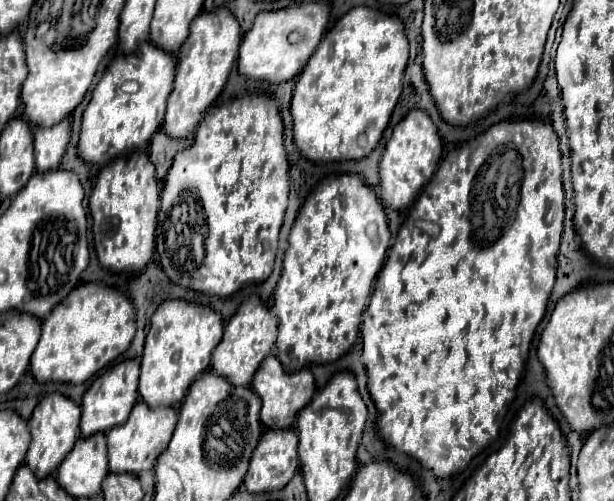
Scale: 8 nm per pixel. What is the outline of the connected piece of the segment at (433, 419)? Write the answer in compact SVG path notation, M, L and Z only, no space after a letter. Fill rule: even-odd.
M550 118L504 120L490 126L484 134L476 136L474 140L450 150L438 164L434 178L426 184L426 190L422 190L422 194L418 196L418 202L414 202L410 210L412 226L400 226L398 236L392 248L388 250L386 264L376 276L370 304L362 314L362 342L364 342L362 360L368 372L368 390L378 408L378 424L380 424L378 430L388 444L416 458L422 466L432 470L436 478L448 478L456 472L462 472L468 466L468 462L498 436L506 408L514 400L516 384L528 358L534 330L542 320L542 316L546 314L546 304L556 278L556 254L560 248L562 220L564 220L564 188L562 188L560 156L562 156L560 140L554 132ZM426 226L436 228L440 226L440 232L436 236L430 236L426 232Z

